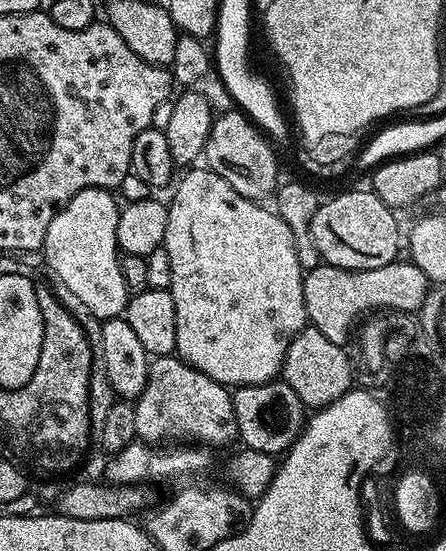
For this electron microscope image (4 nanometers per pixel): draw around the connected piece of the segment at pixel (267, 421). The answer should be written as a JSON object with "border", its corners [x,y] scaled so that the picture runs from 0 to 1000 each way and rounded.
{"border":[[[623,684],[605,695],[529,704],[520,721],[538,802],[549,802],[543,806],[561,819],[599,822],[614,829],[637,828],[675,788],[688,760],[688,742],[670,728],[670,721],[661,721],[661,706],[652,706],[652,699],[643,699],[637,688]]]}

